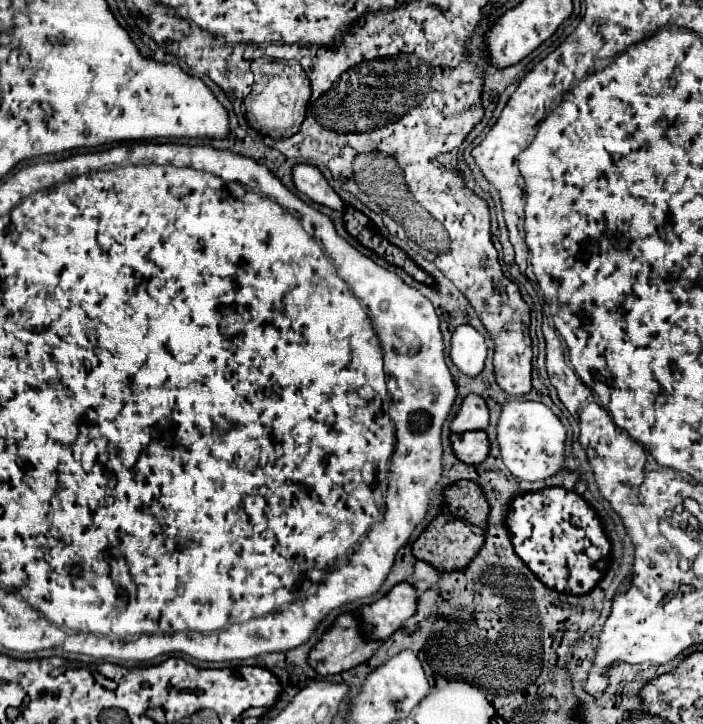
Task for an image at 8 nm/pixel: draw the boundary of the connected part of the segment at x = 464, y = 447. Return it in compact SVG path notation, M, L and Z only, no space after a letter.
M483 430L451 434L451 448L455 456L465 464L479 464L487 458L489 440Z

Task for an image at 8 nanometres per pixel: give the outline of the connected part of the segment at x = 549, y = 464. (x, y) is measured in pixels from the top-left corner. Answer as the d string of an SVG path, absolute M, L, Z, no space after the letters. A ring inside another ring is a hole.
M509 400L501 406L501 416L497 422L497 442L501 450L501 460L509 472L521 480L535 482L555 476L563 468L563 448L565 448L565 426L561 420L541 402Z

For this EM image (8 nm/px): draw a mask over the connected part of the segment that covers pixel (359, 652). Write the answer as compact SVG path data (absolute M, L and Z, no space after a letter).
M355 614L335 618L331 628L325 630L321 640L309 652L309 666L321 676L339 674L365 660L381 646L381 642L365 640L355 626Z

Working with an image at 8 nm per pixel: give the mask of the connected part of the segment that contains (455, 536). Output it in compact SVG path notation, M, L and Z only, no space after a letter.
M459 480L443 490L441 512L429 522L421 536L413 542L413 556L431 564L439 572L451 572L467 566L471 558L479 552L485 540L489 504L481 488L471 480Z

